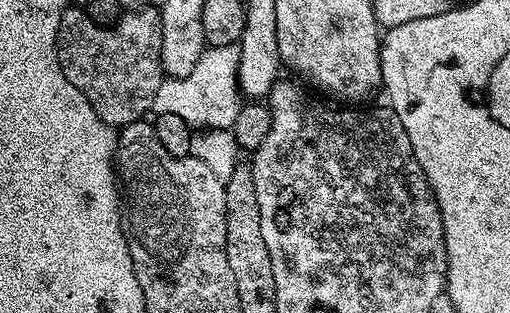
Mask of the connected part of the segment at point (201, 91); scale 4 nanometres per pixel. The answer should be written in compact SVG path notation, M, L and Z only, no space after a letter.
M240 45L206 48L187 76L161 81L153 94L152 113L179 116L187 120L189 126L201 130L232 130L243 105L237 83L240 51Z

